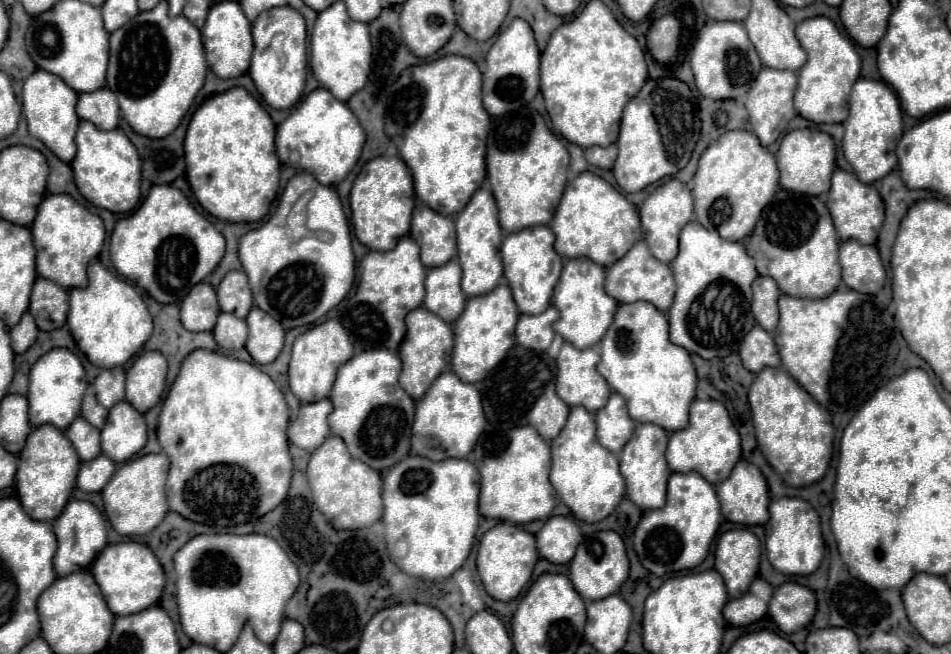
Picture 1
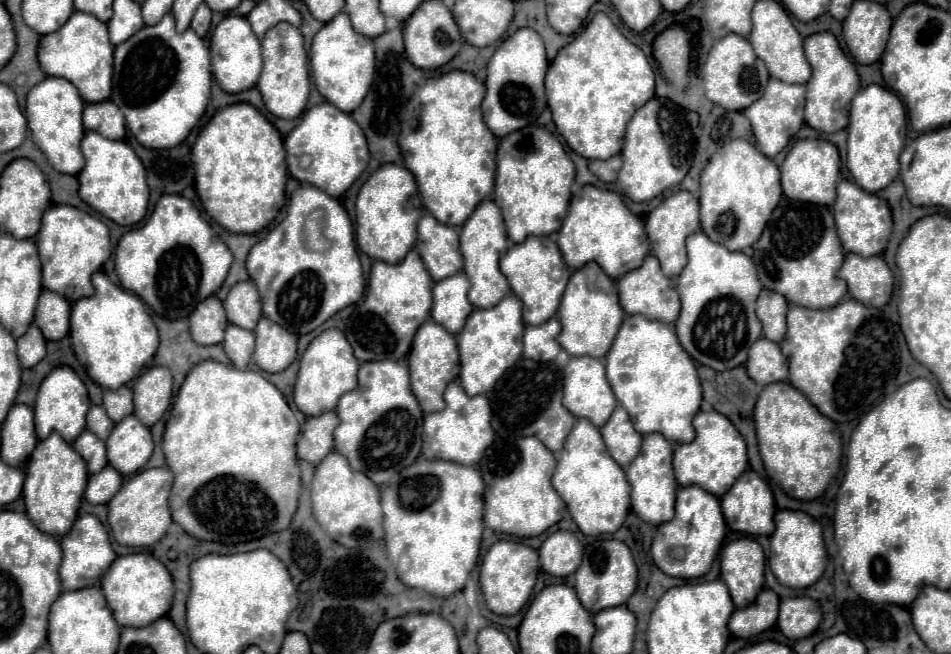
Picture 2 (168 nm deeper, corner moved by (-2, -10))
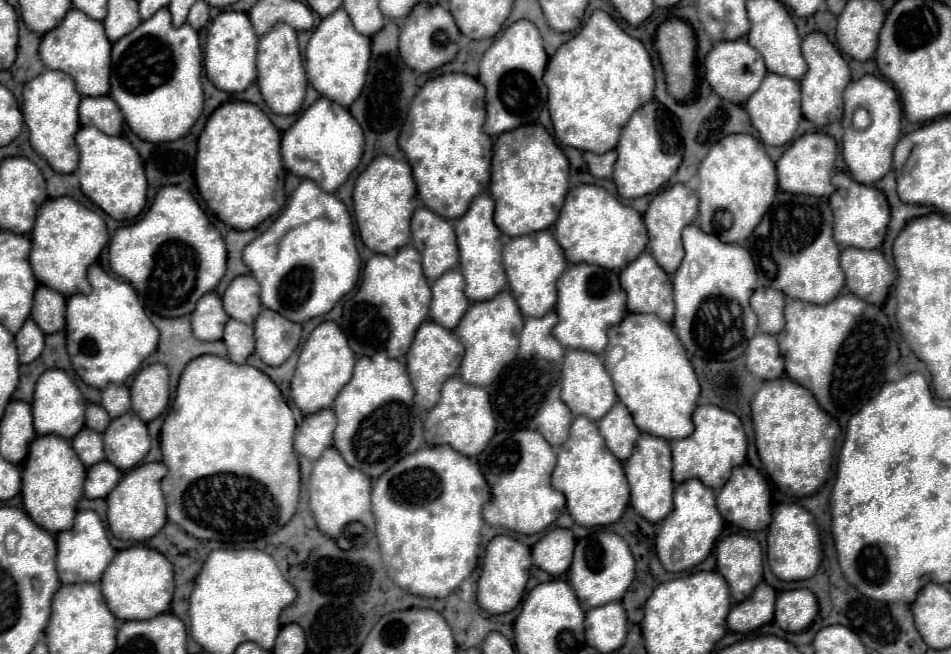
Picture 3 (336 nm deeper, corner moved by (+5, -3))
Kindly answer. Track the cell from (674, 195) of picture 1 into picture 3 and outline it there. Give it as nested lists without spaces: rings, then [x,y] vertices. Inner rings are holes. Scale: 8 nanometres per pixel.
[[[673,184],[671,188],[659,192],[647,212],[643,214],[645,216],[645,226],[647,226],[647,232],[649,232],[649,252],[653,254],[653,258],[657,260],[657,264],[661,264],[661,268],[665,268],[667,274],[673,274],[681,260],[683,260],[683,246],[681,246],[681,232],[685,226],[693,224],[695,218],[697,218],[697,206],[699,206],[699,200],[697,200],[697,194],[687,188],[685,184]]]

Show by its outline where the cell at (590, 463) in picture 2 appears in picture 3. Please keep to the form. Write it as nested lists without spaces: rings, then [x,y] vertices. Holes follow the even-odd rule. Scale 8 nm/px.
[[[577,416],[571,424],[569,440],[557,448],[557,466],[553,470],[553,488],[565,494],[567,510],[581,526],[615,524],[629,504],[629,484],[623,464],[605,448],[597,424],[587,416]]]

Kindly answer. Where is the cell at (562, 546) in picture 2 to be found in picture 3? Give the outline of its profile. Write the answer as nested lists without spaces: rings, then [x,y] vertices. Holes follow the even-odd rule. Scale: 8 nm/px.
[[[553,528],[531,548],[533,564],[551,576],[559,576],[569,570],[573,548],[573,532],[567,528]]]

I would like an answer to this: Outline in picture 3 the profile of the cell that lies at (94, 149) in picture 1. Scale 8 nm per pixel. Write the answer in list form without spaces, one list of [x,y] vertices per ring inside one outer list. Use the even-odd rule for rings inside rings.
[[[83,126],[77,132],[77,146],[81,152],[77,176],[83,194],[93,200],[103,212],[115,220],[133,220],[147,204],[147,178],[139,152],[121,136],[105,136],[93,126]]]

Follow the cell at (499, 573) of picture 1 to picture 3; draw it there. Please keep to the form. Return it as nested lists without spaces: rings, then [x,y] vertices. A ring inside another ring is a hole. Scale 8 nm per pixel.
[[[495,536],[485,550],[485,558],[483,558],[483,570],[477,582],[477,600],[479,606],[483,610],[487,610],[489,614],[505,614],[511,612],[527,586],[529,580],[529,570],[531,570],[531,550],[521,544],[519,540],[511,538],[511,536]]]

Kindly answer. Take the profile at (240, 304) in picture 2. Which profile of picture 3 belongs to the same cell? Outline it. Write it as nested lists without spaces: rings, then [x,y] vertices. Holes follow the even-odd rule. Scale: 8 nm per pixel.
[[[237,276],[223,294],[225,312],[245,324],[253,324],[261,312],[259,284],[253,276]]]

